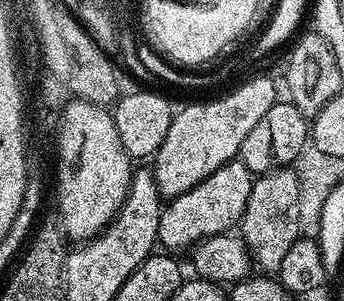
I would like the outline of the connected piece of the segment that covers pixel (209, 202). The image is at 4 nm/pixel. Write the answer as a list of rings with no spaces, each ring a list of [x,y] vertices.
[[[226,162],[224,166],[217,168],[217,172],[213,172],[213,176],[205,176],[205,180],[201,180],[201,184],[197,184],[189,192],[170,199],[159,212],[158,245],[167,252],[186,251],[203,238],[225,234],[238,227],[249,204],[252,181],[251,170],[245,168],[243,162]]]

